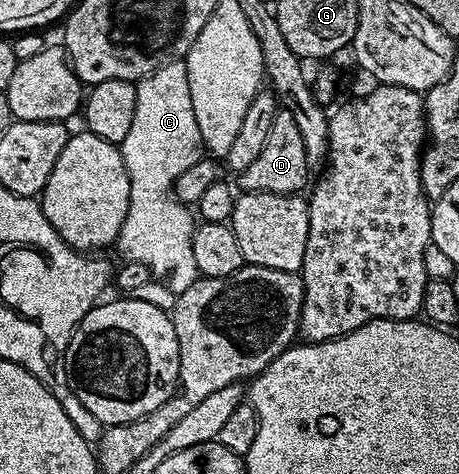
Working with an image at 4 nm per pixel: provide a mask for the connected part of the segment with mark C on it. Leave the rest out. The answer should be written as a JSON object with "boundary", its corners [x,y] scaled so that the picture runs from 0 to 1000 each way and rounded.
{"boundary":[[[370,127],[325,160],[296,171],[296,179],[294,249],[285,257],[285,274],[277,274],[277,291],[268,291],[259,306],[285,384],[285,418],[277,460],[255,498],[251,523],[253,530],[266,532],[272,549],[292,549],[329,568],[336,584],[344,593],[359,591],[362,603],[373,612],[370,618],[383,620],[407,612],[407,603],[416,603],[434,589],[425,561],[425,527],[416,527],[425,456],[377,409],[377,388],[390,376],[390,367],[399,367],[399,359],[416,359],[416,350],[425,350],[425,342],[440,335],[442,306],[434,283],[434,257],[425,257],[425,224],[416,224],[416,181],[407,173],[407,148],[394,127]]]}

